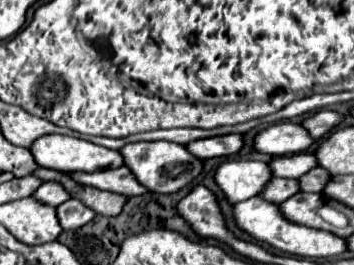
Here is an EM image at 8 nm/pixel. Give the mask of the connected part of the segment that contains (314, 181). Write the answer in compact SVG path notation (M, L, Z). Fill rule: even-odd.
M313 169L313 171L305 173L305 177L301 179L301 189L321 193L323 187L329 183L329 179L331 179L331 175L327 173L327 169Z

